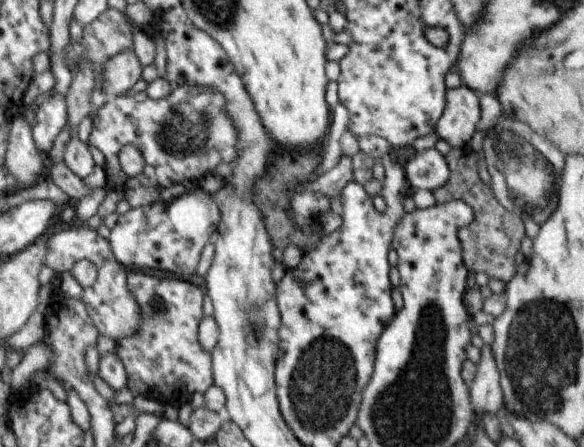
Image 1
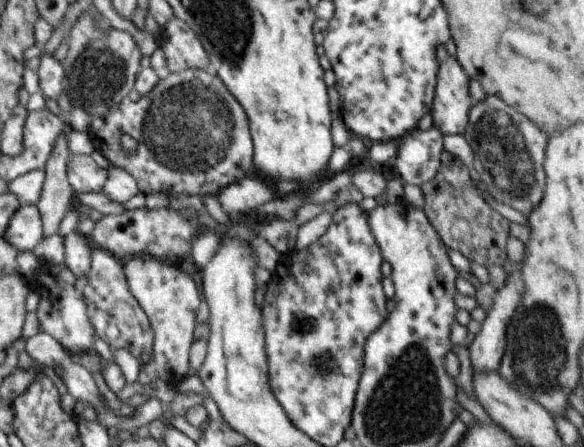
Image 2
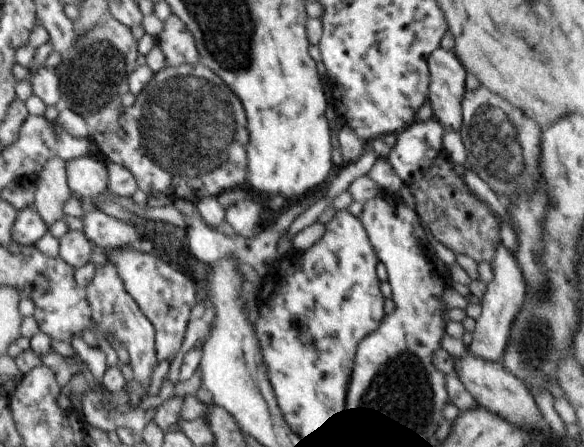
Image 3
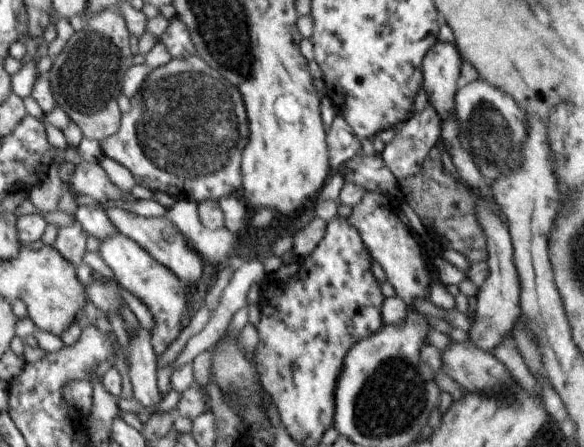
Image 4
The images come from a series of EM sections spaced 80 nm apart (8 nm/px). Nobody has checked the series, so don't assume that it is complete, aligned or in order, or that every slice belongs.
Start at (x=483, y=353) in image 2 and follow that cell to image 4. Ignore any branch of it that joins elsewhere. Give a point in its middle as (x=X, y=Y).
(x=498, y=308)

